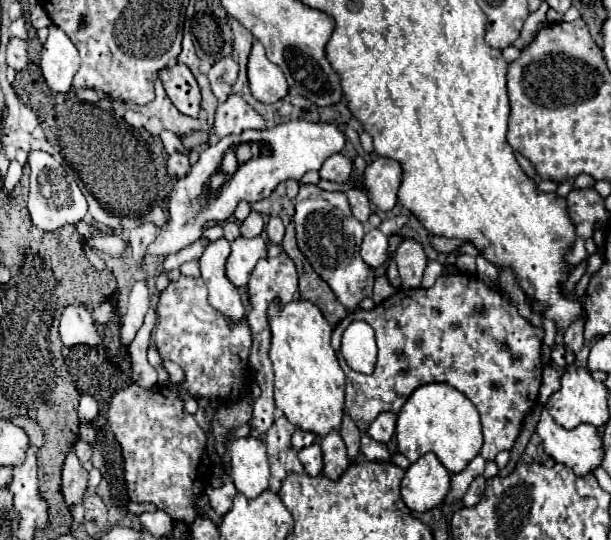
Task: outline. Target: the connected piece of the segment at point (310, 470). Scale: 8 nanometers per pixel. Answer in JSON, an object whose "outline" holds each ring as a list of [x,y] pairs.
{"outline":[[[318,440],[312,446],[302,448],[298,452],[298,458],[300,458],[300,462],[304,466],[304,472],[308,476],[320,476],[322,474],[324,462],[322,462],[322,450],[320,450],[320,442]]]}

